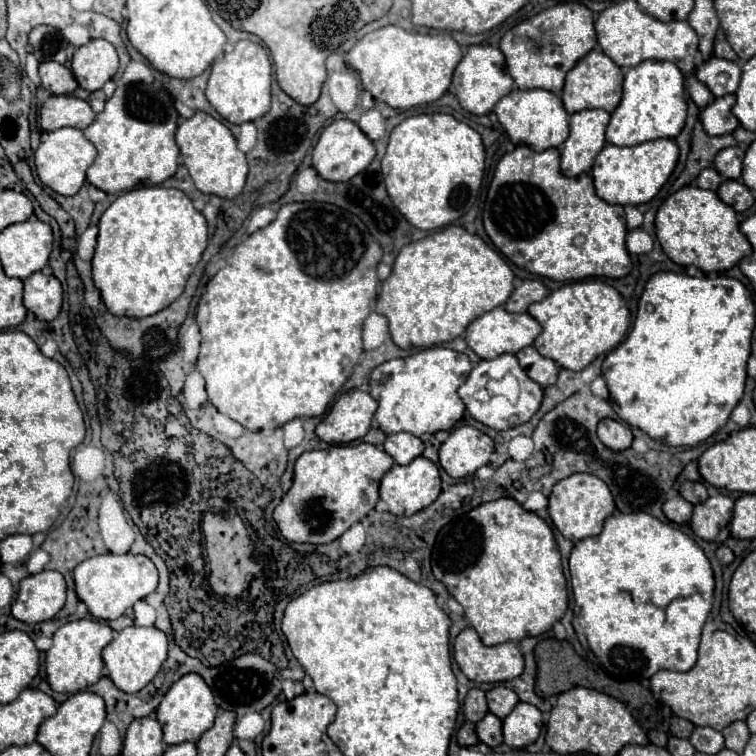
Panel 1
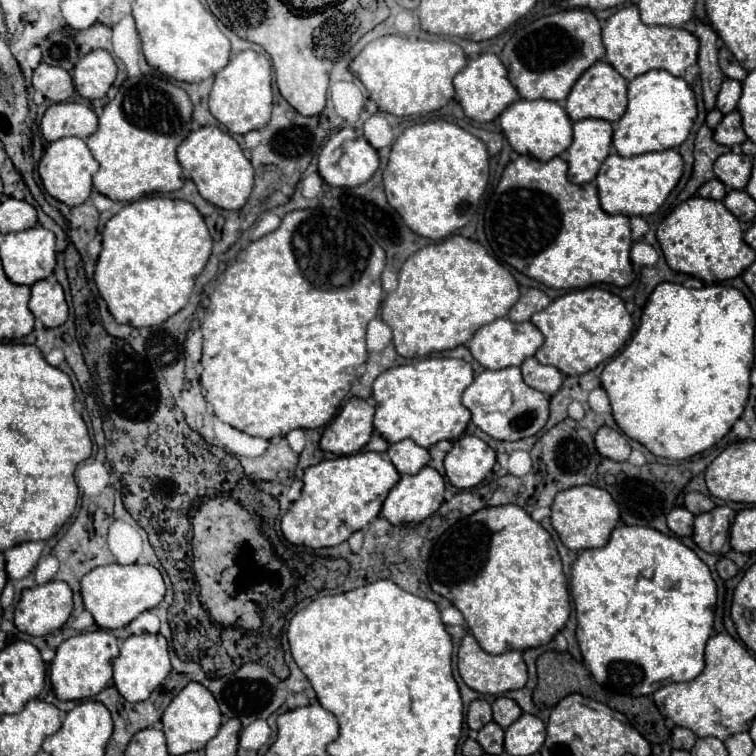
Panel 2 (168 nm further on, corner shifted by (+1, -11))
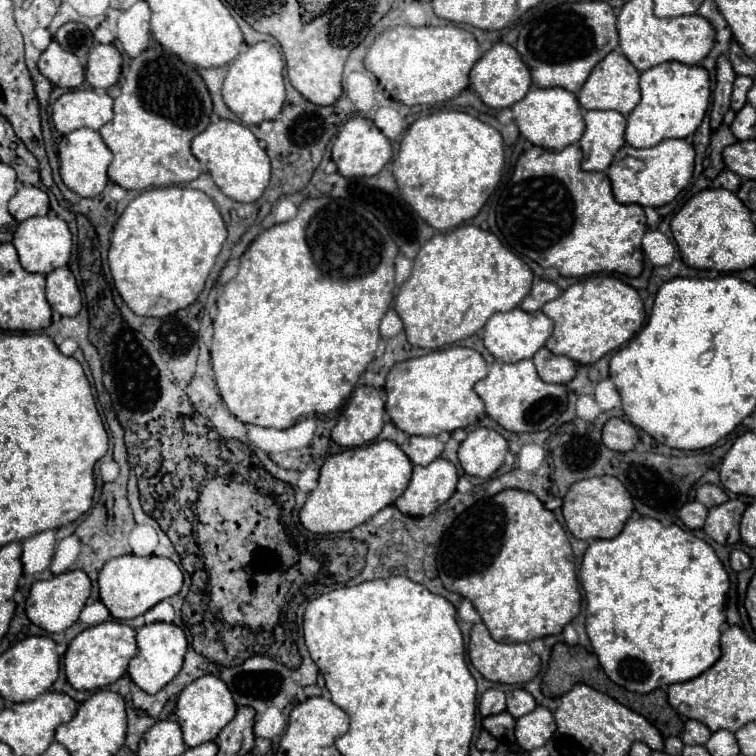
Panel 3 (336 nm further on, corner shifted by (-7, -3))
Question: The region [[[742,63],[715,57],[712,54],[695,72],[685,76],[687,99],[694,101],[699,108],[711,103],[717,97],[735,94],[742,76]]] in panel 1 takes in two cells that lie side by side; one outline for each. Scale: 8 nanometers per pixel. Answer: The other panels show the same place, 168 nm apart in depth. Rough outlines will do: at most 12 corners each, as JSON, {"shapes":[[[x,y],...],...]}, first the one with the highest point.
{"shapes":[[[712,54],[695,76],[714,98],[735,94],[742,63]],[[694,73],[685,76],[687,99],[704,108],[715,99]]]}

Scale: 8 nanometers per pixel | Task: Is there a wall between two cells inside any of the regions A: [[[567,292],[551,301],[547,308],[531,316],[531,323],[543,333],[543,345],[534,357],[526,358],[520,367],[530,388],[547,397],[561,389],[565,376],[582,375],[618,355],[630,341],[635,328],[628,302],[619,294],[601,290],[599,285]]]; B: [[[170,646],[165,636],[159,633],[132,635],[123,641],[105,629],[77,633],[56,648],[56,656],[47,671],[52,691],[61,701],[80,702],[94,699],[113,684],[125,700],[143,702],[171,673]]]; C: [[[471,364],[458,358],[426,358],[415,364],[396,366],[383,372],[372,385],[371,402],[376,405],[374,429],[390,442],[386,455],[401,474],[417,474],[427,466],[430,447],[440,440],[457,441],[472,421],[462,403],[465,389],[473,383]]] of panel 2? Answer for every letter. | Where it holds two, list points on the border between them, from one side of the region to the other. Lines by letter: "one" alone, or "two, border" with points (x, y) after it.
A: two, border (534, 356), (544, 364), (554, 365), (565, 375)
B: two, border (120, 641), (118, 655), (112, 661), (113, 683)
C: two, border (390, 443), (408, 438), (428, 449)

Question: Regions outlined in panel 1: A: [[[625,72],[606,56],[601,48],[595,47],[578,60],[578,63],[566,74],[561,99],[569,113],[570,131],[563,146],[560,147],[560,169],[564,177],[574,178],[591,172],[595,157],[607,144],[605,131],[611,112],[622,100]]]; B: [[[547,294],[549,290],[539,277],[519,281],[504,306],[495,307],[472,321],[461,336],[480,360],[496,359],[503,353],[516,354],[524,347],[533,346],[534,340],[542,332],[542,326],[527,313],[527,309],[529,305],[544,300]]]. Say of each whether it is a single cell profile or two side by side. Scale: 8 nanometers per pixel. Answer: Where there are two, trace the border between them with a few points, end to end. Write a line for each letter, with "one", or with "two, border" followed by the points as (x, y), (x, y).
A: two, border (610, 112), (603, 108), (584, 108), (569, 114)
B: two, border (502, 308), (512, 313), (526, 312)

